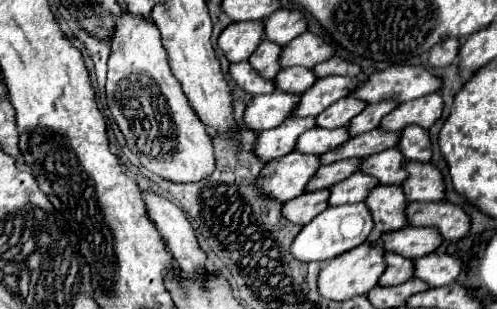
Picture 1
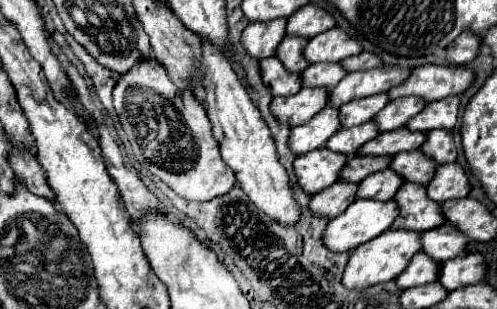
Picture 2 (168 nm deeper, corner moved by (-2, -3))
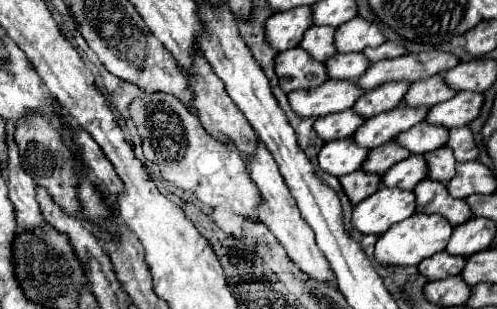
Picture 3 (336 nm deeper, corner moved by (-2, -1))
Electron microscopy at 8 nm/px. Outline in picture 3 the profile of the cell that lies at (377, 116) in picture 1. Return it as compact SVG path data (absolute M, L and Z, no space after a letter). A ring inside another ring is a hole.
M433 75L421 81L415 81L411 85L411 89L407 91L403 103L409 107L419 107L419 105L427 105L433 107L437 103L443 103L447 99L451 99L455 95L455 89L451 89L441 75Z

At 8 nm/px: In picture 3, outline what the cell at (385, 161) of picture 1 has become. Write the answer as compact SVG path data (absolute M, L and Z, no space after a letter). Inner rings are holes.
M443 147L431 153L425 153L427 165L429 165L429 179L433 181L451 181L451 177L455 175L455 157L453 157L453 149Z

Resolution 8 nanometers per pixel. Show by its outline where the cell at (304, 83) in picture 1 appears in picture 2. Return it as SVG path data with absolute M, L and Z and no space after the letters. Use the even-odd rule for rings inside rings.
M315 63L315 65L309 65L305 71L301 71L301 83L303 87L331 89L345 75L347 71L339 63Z

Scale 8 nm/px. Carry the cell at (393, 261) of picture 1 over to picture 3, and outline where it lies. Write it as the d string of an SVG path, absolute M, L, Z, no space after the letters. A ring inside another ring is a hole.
M447 251L435 253L433 257L427 257L419 263L419 271L423 275L439 275L435 279L443 279L443 275L451 277L451 275L459 275L465 267L467 257L459 257L459 255L449 255Z

